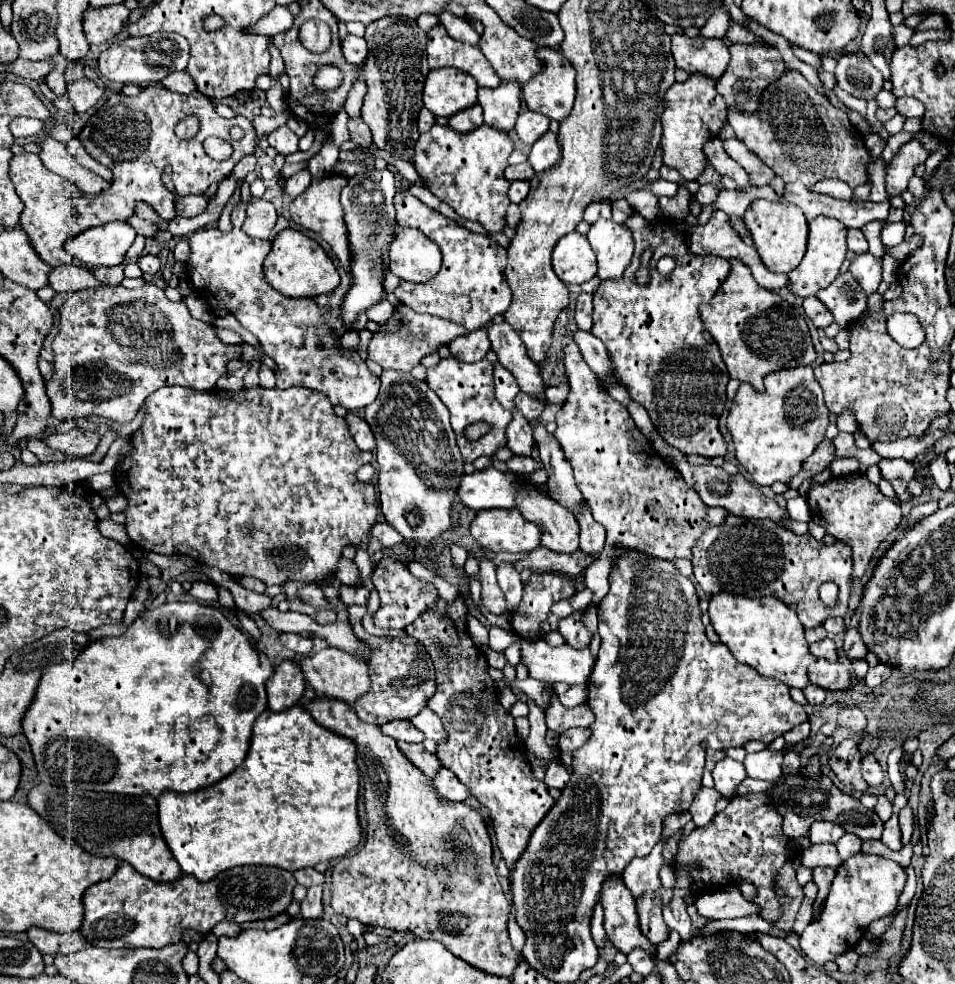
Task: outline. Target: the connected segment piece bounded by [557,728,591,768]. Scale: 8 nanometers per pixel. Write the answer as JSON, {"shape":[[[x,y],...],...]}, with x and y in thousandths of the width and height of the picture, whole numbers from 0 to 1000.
{"shape":[[[596,740],[594,744],[590,744],[590,746],[585,748],[585,754],[583,754],[585,774],[587,774],[590,778],[598,780],[600,762],[608,760],[617,750],[619,750],[619,742],[617,742],[617,740]]]}

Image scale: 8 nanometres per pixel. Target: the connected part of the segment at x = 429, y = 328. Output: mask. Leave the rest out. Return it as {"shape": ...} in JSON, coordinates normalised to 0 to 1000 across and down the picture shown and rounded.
{"shape":[[[420,309],[418,313],[414,313],[407,327],[401,329],[397,337],[391,339],[384,360],[401,376],[409,374],[409,376],[420,376],[420,378],[430,378],[445,360],[455,358],[460,350],[470,350],[476,341],[487,339],[487,337],[489,337],[487,333],[481,333],[479,329],[472,329],[470,325],[460,325],[458,321],[451,321],[451,319],[439,319]]]}

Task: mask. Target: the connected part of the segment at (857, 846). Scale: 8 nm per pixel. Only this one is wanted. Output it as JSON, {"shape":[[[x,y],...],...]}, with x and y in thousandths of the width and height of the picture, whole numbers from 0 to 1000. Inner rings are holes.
{"shape":[[[885,848],[874,860],[876,860],[876,866],[879,866],[881,874],[887,874],[889,870],[893,870],[893,868],[897,868],[897,866],[902,864],[904,854],[899,854],[899,852],[893,850],[893,848]]]}

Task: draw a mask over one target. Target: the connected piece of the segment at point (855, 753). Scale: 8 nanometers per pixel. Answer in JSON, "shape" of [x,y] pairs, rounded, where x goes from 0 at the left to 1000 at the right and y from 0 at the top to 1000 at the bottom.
{"shape":[[[893,750],[883,752],[868,764],[868,780],[887,801],[899,805],[908,803],[908,795],[902,789],[902,768]]]}

